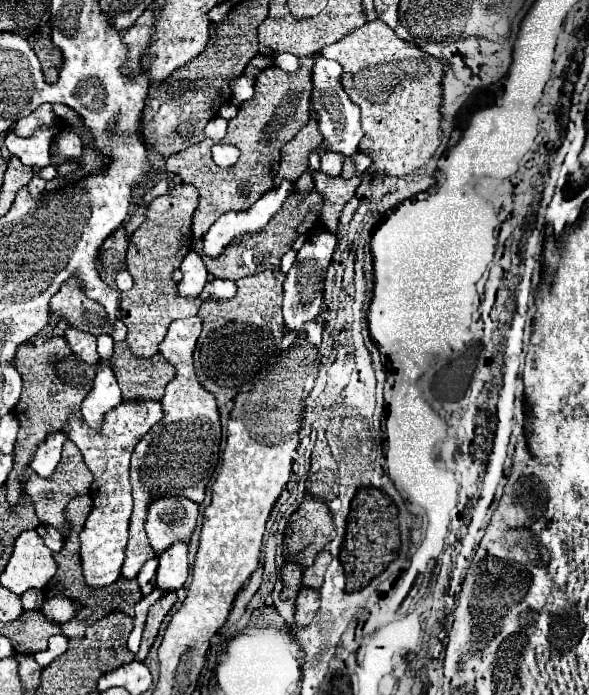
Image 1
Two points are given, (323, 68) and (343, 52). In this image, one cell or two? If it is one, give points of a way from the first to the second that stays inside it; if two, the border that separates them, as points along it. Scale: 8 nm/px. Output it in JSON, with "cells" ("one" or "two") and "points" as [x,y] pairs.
{"cells":"two","points":[[319,55],[340,63],[340,66],[343,68],[342,86],[350,100],[356,106],[359,106],[360,109]]}

